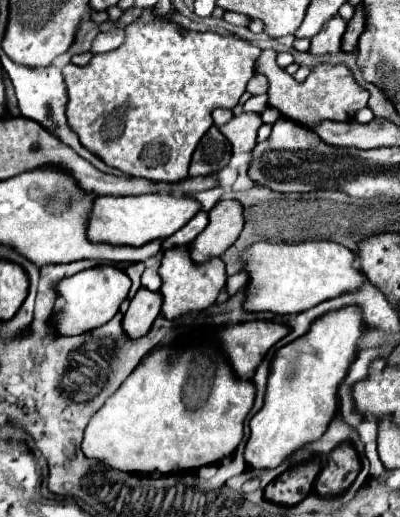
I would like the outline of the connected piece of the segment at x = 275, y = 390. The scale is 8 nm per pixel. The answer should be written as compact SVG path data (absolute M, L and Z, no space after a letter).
M349 306L315 320L305 336L277 350L265 404L249 422L251 438L245 446L245 460L251 468L275 468L293 450L327 430L337 410L337 388L355 360L361 334L361 310Z

